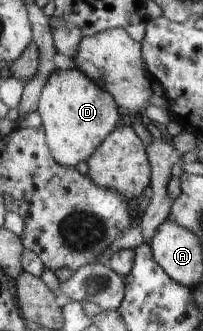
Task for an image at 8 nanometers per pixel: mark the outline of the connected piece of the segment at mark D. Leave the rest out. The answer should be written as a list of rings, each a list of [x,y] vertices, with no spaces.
[[[76,67],[56,69],[50,74],[42,89],[37,110],[51,154],[56,162],[72,168],[76,168],[80,162],[86,162],[114,132],[120,120],[115,98]]]

